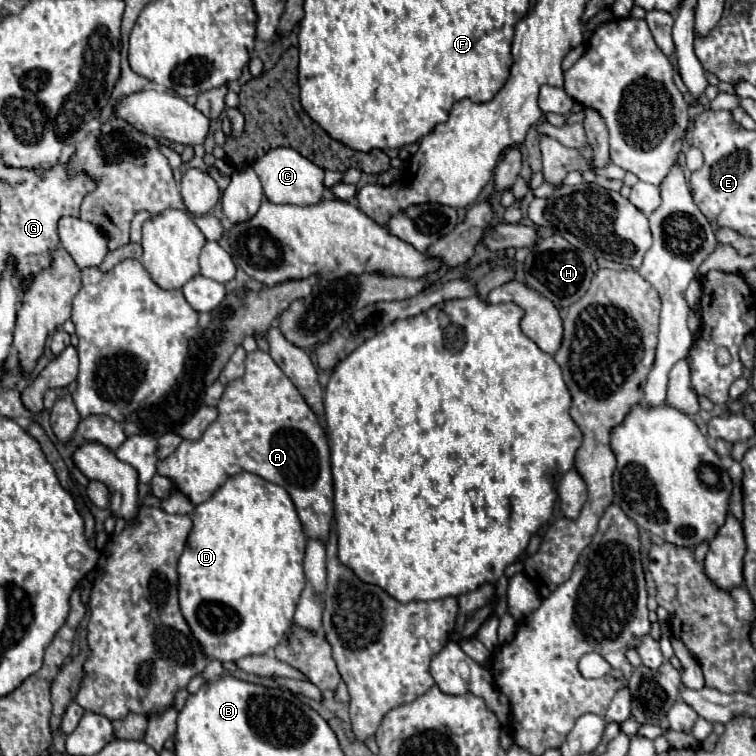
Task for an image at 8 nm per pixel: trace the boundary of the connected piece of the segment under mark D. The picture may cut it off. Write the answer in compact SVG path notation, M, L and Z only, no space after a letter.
M247 471L237 473L229 477L209 501L195 507L193 529L177 564L177 591L181 613L207 659L227 663L247 655L269 653L285 639L305 585L305 545L307 537L289 493L281 485L269 483L259 475Z

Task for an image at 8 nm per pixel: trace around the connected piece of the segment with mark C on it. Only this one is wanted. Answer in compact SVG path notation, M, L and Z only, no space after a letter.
M277 147L271 149L265 157L251 165L263 183L265 197L273 203L291 203L291 205L315 205L321 201L323 185L323 169L313 165L309 159L299 155L295 149Z

